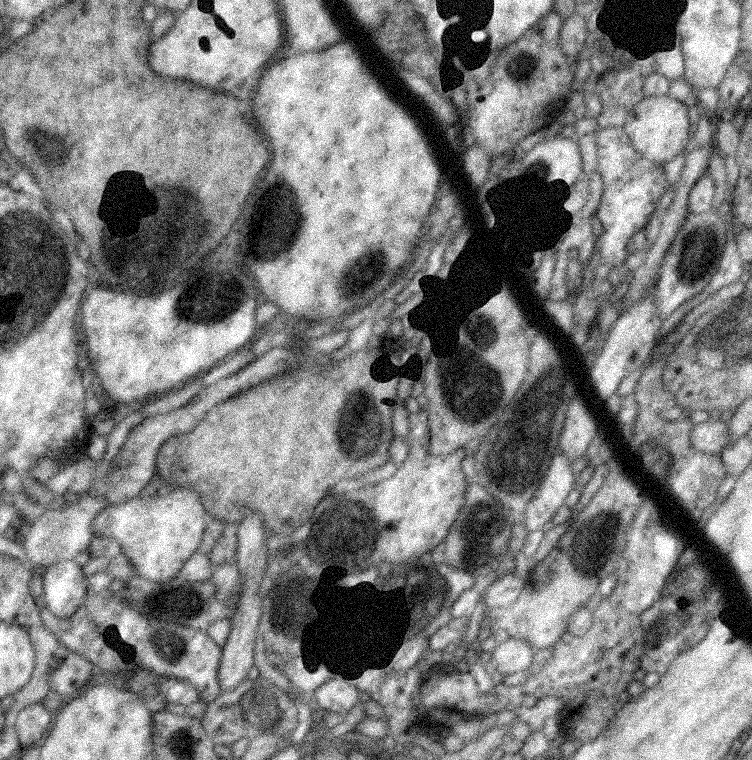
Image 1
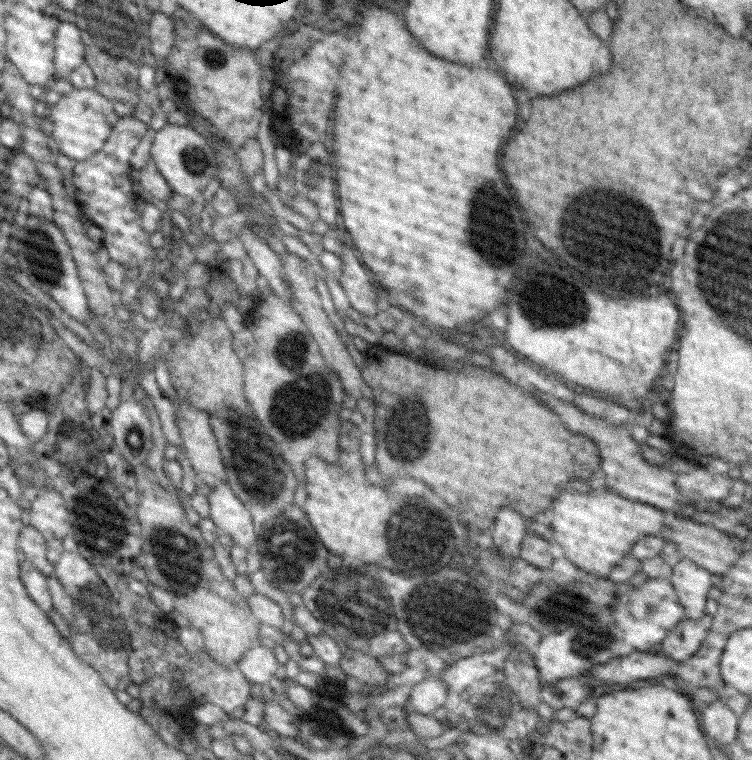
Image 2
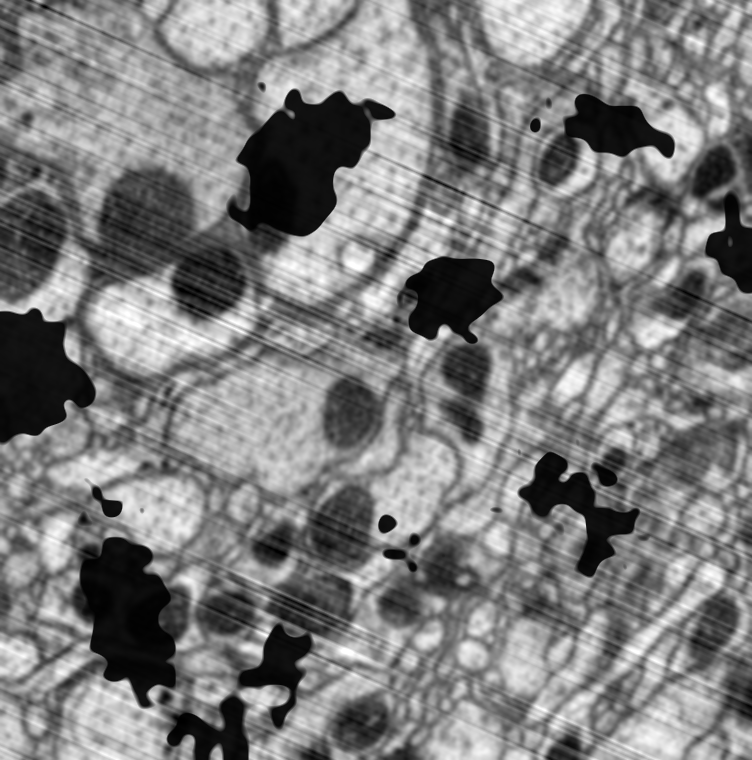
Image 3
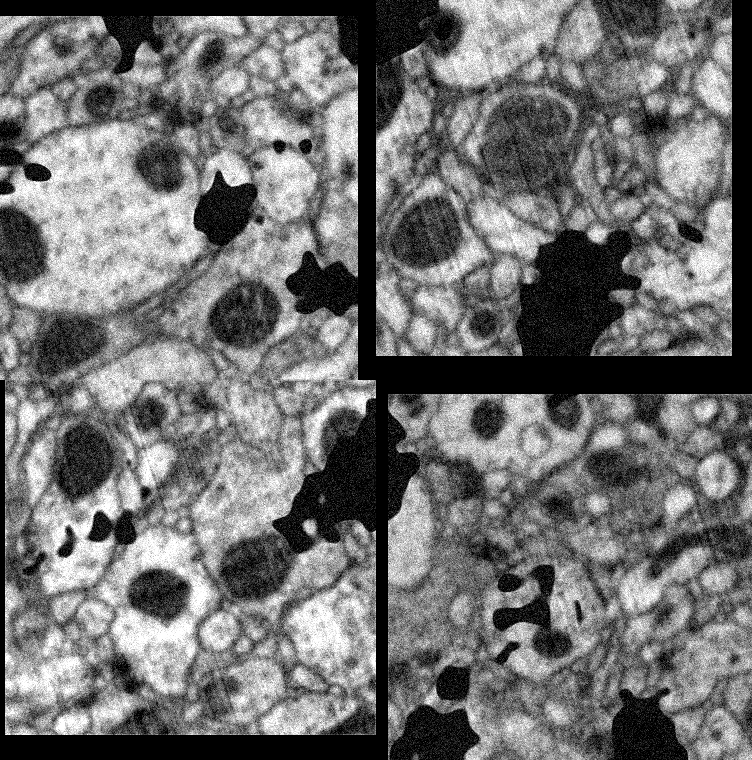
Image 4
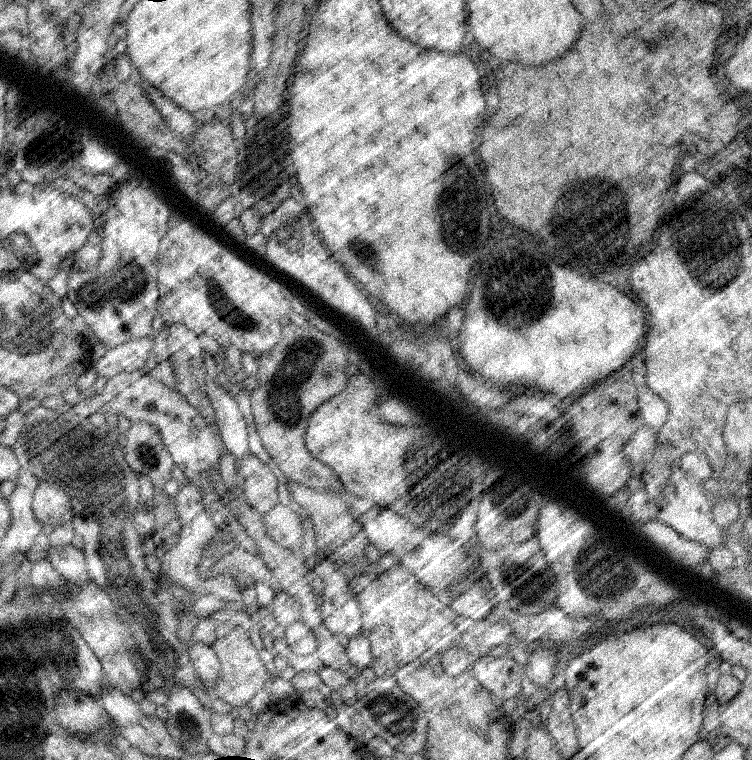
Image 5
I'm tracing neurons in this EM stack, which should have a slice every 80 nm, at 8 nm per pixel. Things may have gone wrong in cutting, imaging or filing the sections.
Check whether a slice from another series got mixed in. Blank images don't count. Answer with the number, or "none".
4

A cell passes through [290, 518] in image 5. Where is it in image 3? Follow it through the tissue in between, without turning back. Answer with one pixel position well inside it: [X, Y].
[497, 540]

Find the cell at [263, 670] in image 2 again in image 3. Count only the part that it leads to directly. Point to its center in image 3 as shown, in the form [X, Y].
[474, 655]

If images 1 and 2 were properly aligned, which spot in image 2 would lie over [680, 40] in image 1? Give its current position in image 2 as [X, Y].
[62, 34]

